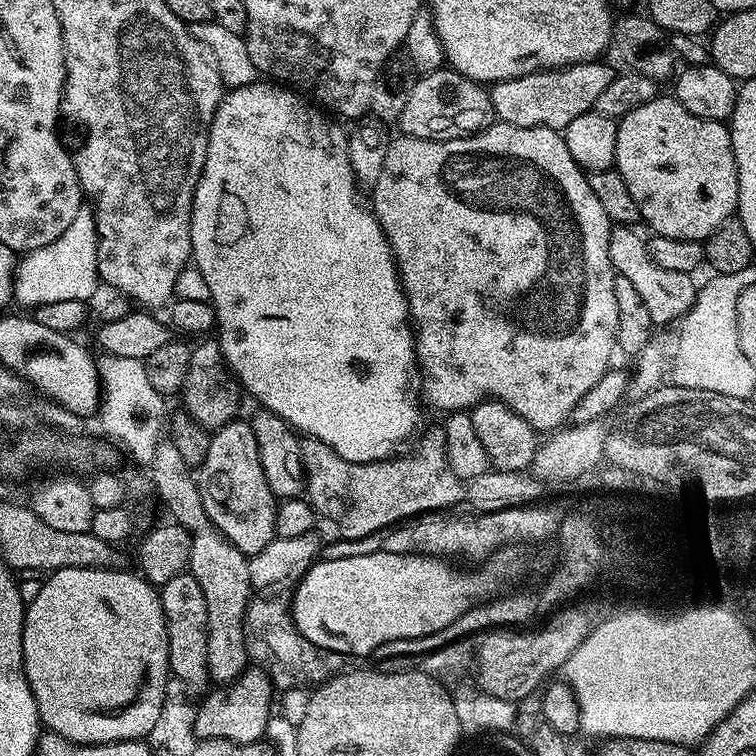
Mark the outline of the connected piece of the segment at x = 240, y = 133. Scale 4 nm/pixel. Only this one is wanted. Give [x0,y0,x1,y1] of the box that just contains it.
[192,82,420,464]

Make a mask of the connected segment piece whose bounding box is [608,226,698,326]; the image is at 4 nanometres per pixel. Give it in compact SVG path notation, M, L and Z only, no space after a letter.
M632 226L613 227L608 239L610 262L617 276L626 278L638 290L642 302L646 302L646 310L650 310L653 325L668 324L679 321L694 306L698 291L697 281L692 281L689 274L678 274L678 270L662 270L654 258L650 258L645 237L636 233Z

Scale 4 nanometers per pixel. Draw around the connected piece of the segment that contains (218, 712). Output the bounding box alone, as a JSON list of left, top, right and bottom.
[193,666,274,744]

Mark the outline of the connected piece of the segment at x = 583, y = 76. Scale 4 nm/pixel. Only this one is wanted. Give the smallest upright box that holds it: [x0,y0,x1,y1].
[491,62,614,130]

